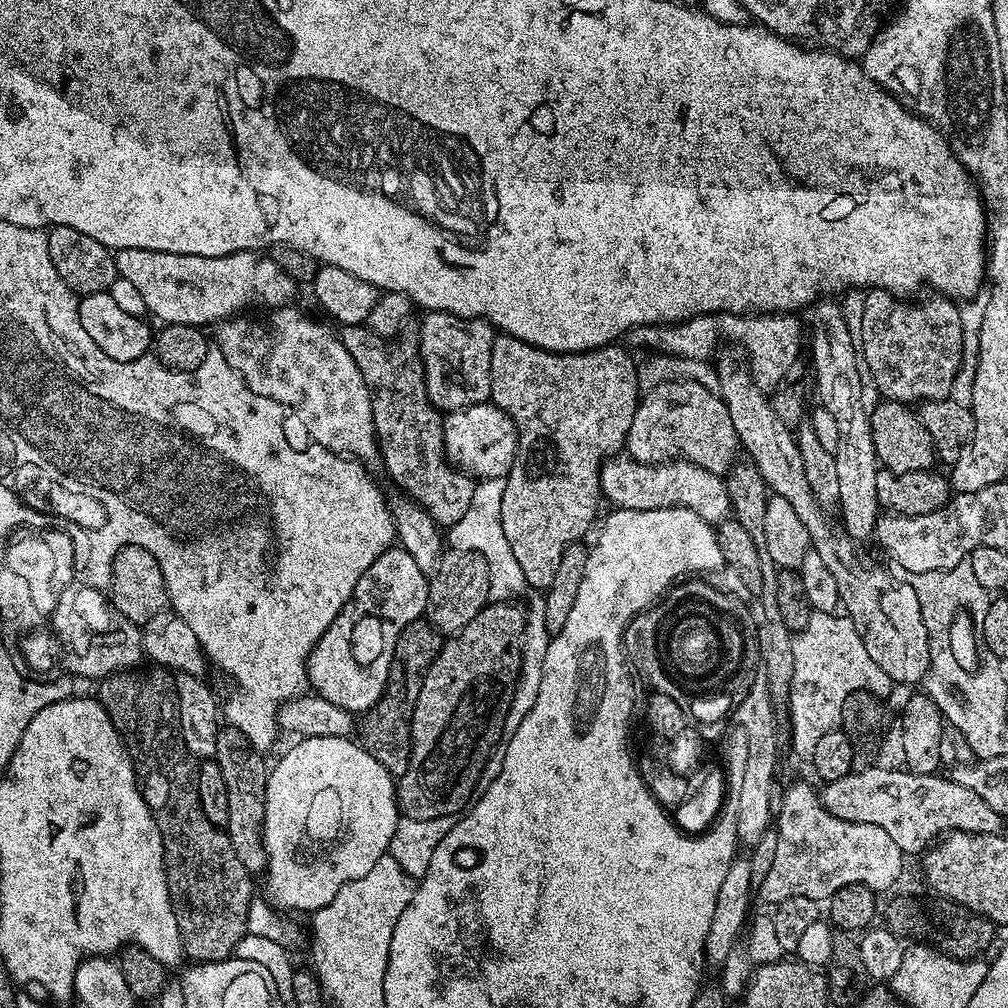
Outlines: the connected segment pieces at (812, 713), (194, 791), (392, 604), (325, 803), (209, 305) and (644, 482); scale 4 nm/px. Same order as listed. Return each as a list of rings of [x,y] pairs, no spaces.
[[[813,611],[810,622],[792,637],[794,674],[786,697],[788,720],[792,723],[792,748],[798,755],[810,758],[822,734],[841,727],[842,706],[852,692],[863,689],[871,680],[888,680],[886,670],[870,658],[854,622],[846,614]]]
[[[159,666],[149,667],[149,672],[140,672],[141,670],[129,670],[127,672],[115,672],[112,676],[105,676],[99,681],[98,699],[100,705],[106,710],[106,714],[110,714],[110,722],[114,722],[114,730],[118,730],[118,734],[122,738],[122,742],[128,751],[132,754],[132,769],[136,771],[136,778],[140,782],[140,792],[148,796],[152,796],[152,802],[148,805],[148,809],[152,811],[152,816],[156,819],[158,826],[158,834],[162,834],[162,846],[164,847],[164,869],[166,870],[166,882],[170,890],[170,902],[174,914],[178,918],[178,930],[180,937],[184,940],[184,954],[189,961],[203,962],[209,964],[215,960],[229,959],[235,953],[238,942],[245,936],[248,931],[247,912],[254,895],[252,889],[253,873],[246,870],[246,866],[242,866],[242,861],[238,859],[238,854],[234,854],[234,846],[230,846],[230,838],[227,831],[223,827],[214,825],[210,822],[210,818],[206,818],[206,814],[202,810],[202,802],[198,802],[198,782],[196,781],[197,761],[188,753],[188,748],[184,744],[184,739],[180,736],[180,725],[178,723],[178,713],[176,711],[176,681],[173,673],[167,668]]]
[[[393,546],[375,560],[358,578],[351,600],[308,655],[306,667],[311,691],[342,706],[342,710],[363,714],[382,698],[390,674],[390,662],[402,630],[421,619],[428,601],[428,581],[401,546]]]
[[[339,736],[338,738],[300,738],[296,745],[281,758],[275,765],[271,765],[266,786],[266,812],[264,814],[264,849],[268,855],[268,892],[266,899],[269,904],[288,914],[305,912],[311,914],[334,902],[334,894],[344,891],[344,887],[374,870],[378,858],[389,855],[391,839],[394,835],[396,824],[399,822],[400,807],[396,804],[396,786],[392,777],[376,759],[366,751],[355,739]]]
[[[122,248],[115,253],[116,270],[119,276],[126,278],[142,293],[148,312],[156,315],[164,324],[194,324],[197,326],[212,326],[221,320],[235,318],[247,313],[248,308],[256,308],[265,304],[265,309],[281,308],[298,286],[266,254],[251,252],[232,252],[229,256],[202,258],[194,254],[170,254],[158,250],[142,250],[141,248]]]
[[[608,458],[600,466],[600,490],[605,501],[626,510],[685,508],[713,526],[729,519],[728,485],[717,473],[702,470],[685,460],[665,460],[663,464],[640,464],[631,458]]]

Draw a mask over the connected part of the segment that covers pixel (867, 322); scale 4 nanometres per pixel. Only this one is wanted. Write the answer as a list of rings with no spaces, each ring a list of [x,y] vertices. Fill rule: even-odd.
[[[873,288],[864,296],[861,336],[862,364],[872,375],[871,383],[883,399],[896,400],[899,404],[919,405],[926,400],[947,400],[952,395],[954,378],[964,359],[962,346],[962,318],[955,299],[939,294],[921,304],[908,304],[907,299],[894,296],[881,288]]]

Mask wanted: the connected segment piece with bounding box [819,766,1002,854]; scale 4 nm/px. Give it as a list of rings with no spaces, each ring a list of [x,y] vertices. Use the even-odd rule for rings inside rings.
[[[880,767],[847,772],[842,778],[827,781],[819,789],[826,811],[846,822],[862,822],[886,830],[905,854],[923,853],[933,841],[950,832],[1001,831],[1000,813],[986,806],[974,790],[958,786],[947,775],[918,776],[907,770]]]

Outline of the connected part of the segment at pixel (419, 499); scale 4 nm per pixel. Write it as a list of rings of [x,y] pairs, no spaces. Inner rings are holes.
[[[350,324],[338,332],[340,341],[350,350],[350,358],[358,366],[362,378],[372,395],[376,439],[380,445],[380,460],[388,471],[388,476],[418,505],[428,512],[433,522],[439,526],[456,524],[470,510],[470,502],[476,493],[477,481],[453,468],[444,454],[444,416],[434,407],[424,381],[424,363],[420,357],[420,345],[415,335],[401,334],[395,338],[385,338],[374,334],[364,324]]]

